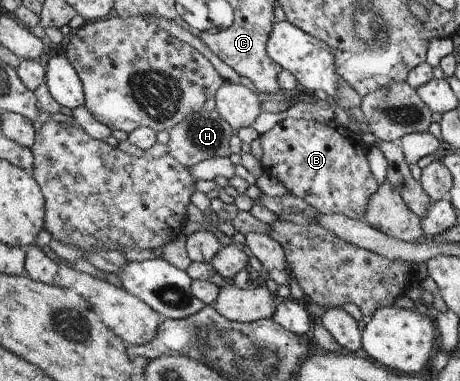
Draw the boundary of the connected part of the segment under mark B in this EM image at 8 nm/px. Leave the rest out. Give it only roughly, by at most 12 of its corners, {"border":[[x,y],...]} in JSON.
{"border":[[288,117],[264,172],[321,215],[363,218],[378,185],[361,135]]}

